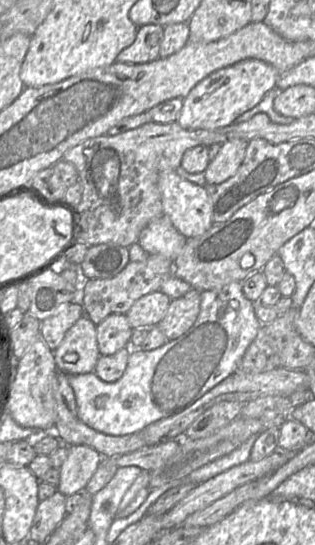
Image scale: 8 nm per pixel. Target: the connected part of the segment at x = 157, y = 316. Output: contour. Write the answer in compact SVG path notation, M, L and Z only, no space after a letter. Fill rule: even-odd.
M161 291L139 298L126 313L133 329L157 326L166 315L171 299Z

